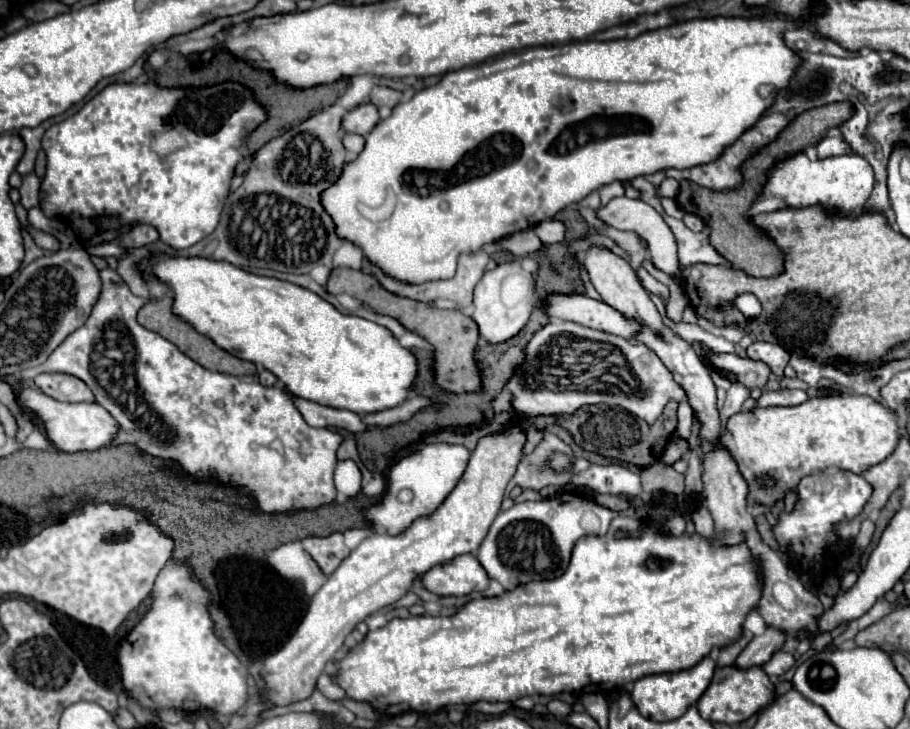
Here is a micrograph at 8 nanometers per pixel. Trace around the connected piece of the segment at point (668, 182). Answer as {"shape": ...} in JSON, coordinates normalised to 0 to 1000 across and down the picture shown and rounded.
{"shape":[[[732,244],[723,258],[721,258],[721,269],[723,272],[741,272],[745,266],[745,250],[741,244]]]}

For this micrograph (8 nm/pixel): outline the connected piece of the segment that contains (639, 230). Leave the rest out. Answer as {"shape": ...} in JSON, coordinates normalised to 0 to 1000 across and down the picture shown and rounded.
{"shape":[[[681,269],[681,272],[675,272],[670,274],[666,283],[662,283],[657,288],[657,296],[673,313],[677,316],[692,316],[692,318],[699,318],[712,337],[712,346],[716,351],[716,359],[721,368],[725,368],[727,373],[732,373],[734,379],[738,379],[743,387],[745,384],[745,351],[743,351],[743,326],[736,316],[736,310],[730,305],[727,294],[723,294],[714,280],[710,280],[708,274],[695,274],[695,272],[688,272],[688,269]]]}

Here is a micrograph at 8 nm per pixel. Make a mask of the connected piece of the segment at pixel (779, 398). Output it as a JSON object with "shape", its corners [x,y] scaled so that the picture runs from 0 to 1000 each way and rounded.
{"shape":[[[840,535],[833,546],[835,560],[844,557],[877,557],[888,549],[888,540],[884,535]]]}

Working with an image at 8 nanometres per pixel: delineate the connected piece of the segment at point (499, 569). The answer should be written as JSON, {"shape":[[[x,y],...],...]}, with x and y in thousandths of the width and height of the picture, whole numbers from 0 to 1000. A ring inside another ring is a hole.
{"shape":[[[626,675],[593,689],[565,691],[560,700],[549,702],[541,716],[538,730],[525,752],[525,771],[536,790],[547,796],[556,809],[571,798],[611,793],[624,779],[631,743],[646,733],[664,735],[675,708],[675,700]]]}

